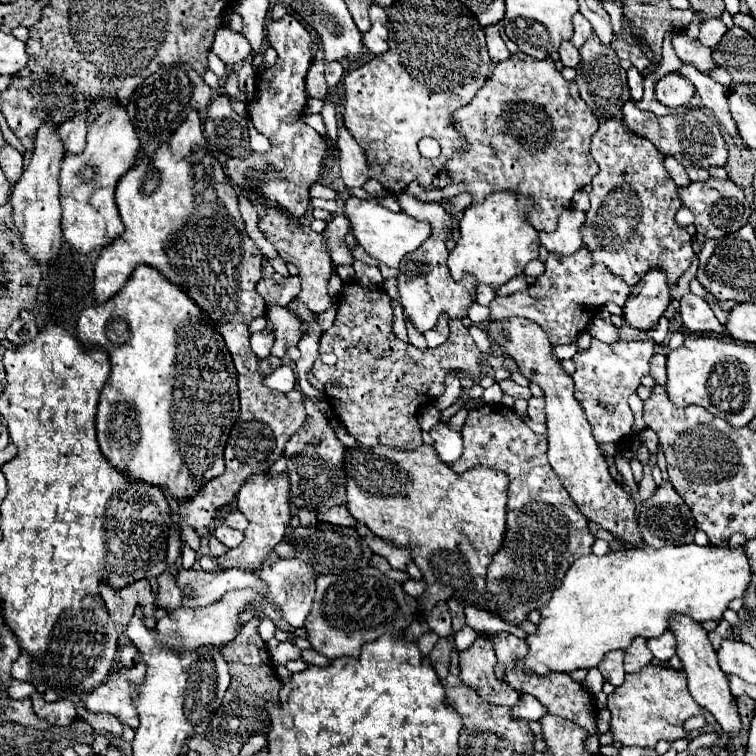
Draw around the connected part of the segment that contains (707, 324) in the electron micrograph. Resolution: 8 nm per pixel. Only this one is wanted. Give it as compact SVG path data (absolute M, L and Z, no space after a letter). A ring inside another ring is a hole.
M685 294L681 298L681 320L683 324L693 330L693 332L715 332L715 334L723 334L725 328L721 326L721 322L715 318L709 302L701 296L695 294Z

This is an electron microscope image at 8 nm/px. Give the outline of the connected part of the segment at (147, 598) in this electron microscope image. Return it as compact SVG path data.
M137 580L125 588L111 588L109 584L99 584L99 594L105 600L109 614L115 622L129 622L137 604L145 608L145 624L155 626L155 604L151 584L147 580Z

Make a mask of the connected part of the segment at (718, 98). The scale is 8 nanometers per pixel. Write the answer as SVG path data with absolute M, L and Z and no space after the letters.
M681 62L681 66L677 68L677 74L681 74L683 78L687 78L687 80L695 86L695 94L701 96L701 104L703 104L707 110L711 110L711 112L715 114L715 118L719 120L719 124L733 136L733 140L735 140L739 146L743 146L741 140L739 140L735 122L731 120L731 114L729 114L725 86L717 84L715 80L711 80L707 74L699 72L697 68L691 68L691 64L687 64L687 62Z

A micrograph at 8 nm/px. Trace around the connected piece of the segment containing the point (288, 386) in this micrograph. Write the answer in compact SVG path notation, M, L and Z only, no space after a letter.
M279 366L275 372L263 378L263 386L279 390L279 392L289 392L295 388L295 374L289 366Z

